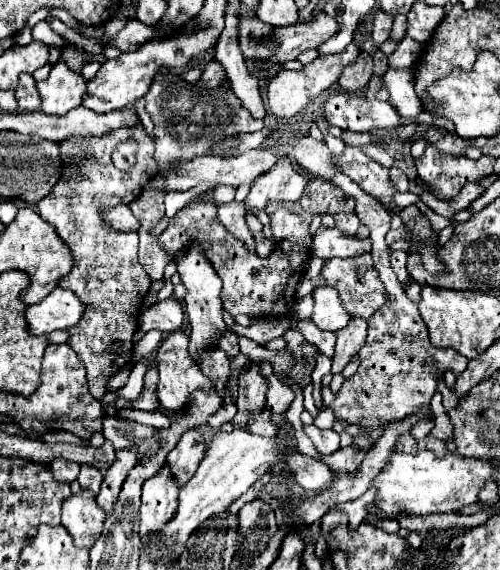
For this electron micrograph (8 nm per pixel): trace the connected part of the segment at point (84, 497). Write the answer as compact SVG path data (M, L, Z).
M82 489L70 495L62 505L62 525L74 539L76 547L90 549L102 533L106 515L98 507L94 493Z

